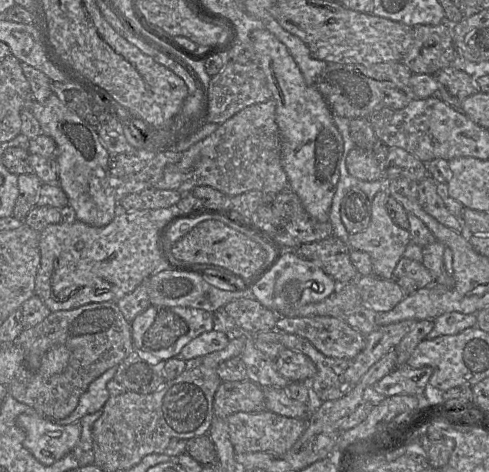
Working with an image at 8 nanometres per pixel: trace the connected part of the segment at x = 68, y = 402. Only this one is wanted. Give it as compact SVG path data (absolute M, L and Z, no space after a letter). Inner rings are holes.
M113 301L89 303L71 310L51 312L41 323L24 329L14 344L23 350L24 363L17 372L17 377L7 385L7 390L17 401L52 420L68 417L92 381L113 366L118 366L135 351L131 323L124 318L117 302ZM57 345L64 345L69 349L68 364L58 374L43 376L40 374L42 358Z

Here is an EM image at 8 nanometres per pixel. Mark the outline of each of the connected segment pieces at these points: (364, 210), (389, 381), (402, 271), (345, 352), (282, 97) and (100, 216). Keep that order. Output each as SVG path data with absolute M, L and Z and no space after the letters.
M351 189L344 196L341 204L341 220L347 230L352 234L364 231L371 220L372 202L365 193L359 189Z
M408 365L397 366L389 374L376 382L373 387L377 393L385 397L395 395L422 395L433 368L425 366L412 368Z
M402 257L393 273L392 280L410 295L433 283L428 269L421 262Z
M281 316L276 330L308 339L327 357L351 359L365 346L365 336L344 320L329 316Z
M265 28L253 31L251 40L254 61L264 72L267 86L276 104L275 121L281 138L281 163L287 175L289 188L299 197L312 218L319 222L327 222L340 177L340 161L343 153L343 139L334 123L334 116L316 87L306 84L296 62L281 41Z
M55 92L43 104L34 102L31 112L38 120L42 134L51 137L57 145L58 184L67 195L69 207L74 210L76 219L95 227L108 225L116 216L118 194L116 182L109 172L110 154L103 145L97 129L70 110Z

